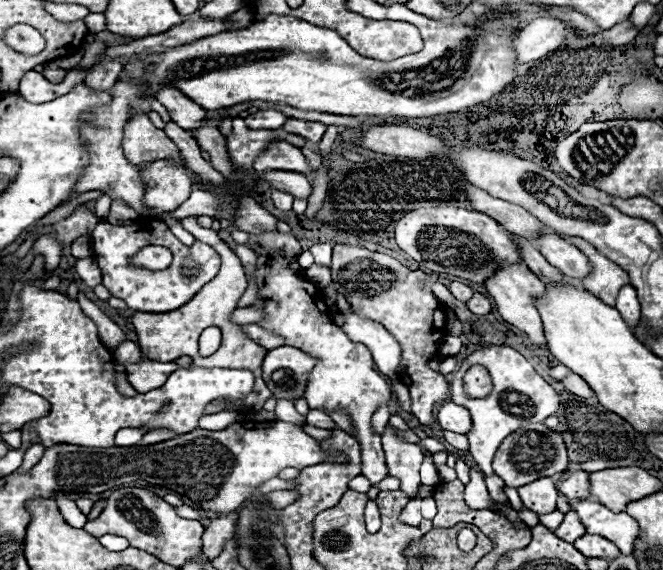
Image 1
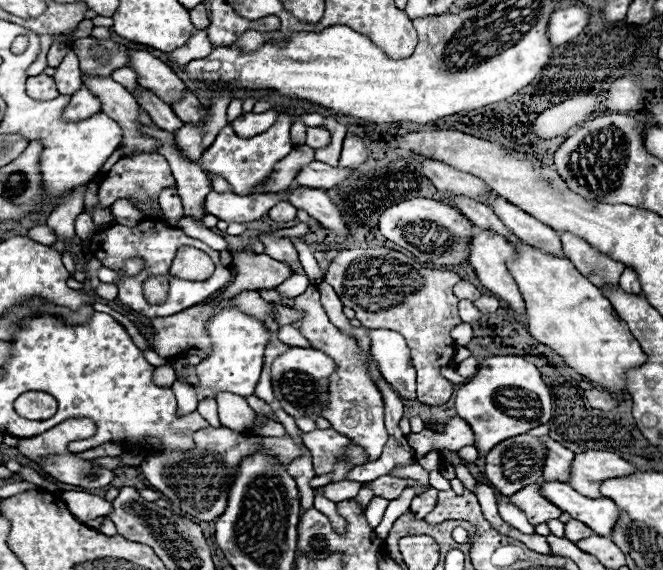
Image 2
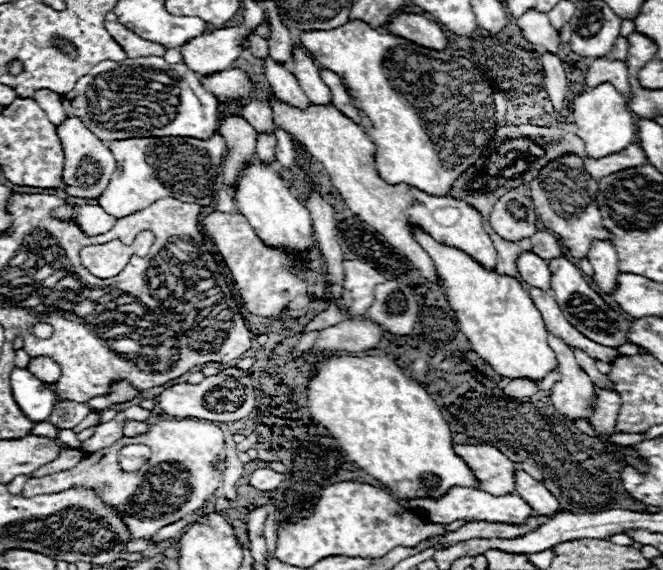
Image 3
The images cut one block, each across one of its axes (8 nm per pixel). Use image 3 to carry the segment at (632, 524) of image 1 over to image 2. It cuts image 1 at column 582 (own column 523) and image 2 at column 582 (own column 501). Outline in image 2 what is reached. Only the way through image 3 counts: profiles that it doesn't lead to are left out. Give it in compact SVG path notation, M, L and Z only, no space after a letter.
M540 482L540 492L546 500L558 506L562 512L568 512L572 518L582 520L586 526L594 528L600 536L610 536L610 528L614 528L618 518L616 504L602 496L602 498L586 498L574 492L566 482Z

